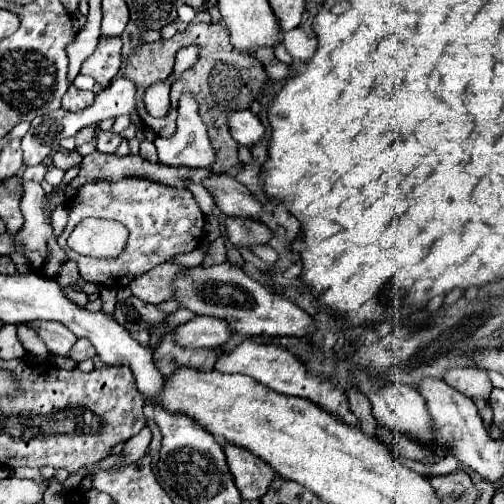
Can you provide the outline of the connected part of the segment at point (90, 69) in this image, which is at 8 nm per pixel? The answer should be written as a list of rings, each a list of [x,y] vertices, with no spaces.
[[[101,37],[93,55],[83,63],[81,75],[93,77],[101,85],[109,85],[121,69],[121,39]]]

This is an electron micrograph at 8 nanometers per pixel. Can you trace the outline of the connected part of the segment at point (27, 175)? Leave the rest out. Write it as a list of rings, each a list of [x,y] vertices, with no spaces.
[[[39,165],[39,167],[27,167],[25,173],[23,173],[23,179],[25,181],[37,181],[37,183],[41,183],[43,177],[45,177],[45,173],[47,173],[47,169],[43,165]]]

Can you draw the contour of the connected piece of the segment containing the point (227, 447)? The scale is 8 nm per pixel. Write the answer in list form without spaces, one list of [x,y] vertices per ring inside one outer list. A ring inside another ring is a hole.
[[[223,443],[223,451],[227,455],[227,465],[237,489],[241,491],[241,497],[249,501],[259,501],[273,481],[273,467],[251,451],[233,443]]]

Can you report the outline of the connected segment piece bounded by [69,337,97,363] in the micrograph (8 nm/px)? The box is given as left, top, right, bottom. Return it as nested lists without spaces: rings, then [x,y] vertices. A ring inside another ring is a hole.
[[[81,337],[77,343],[75,343],[75,347],[71,349],[71,359],[75,359],[77,363],[79,361],[85,361],[85,359],[93,359],[97,353],[95,353],[95,347],[91,345],[91,341],[89,339],[85,339],[85,337]]]

